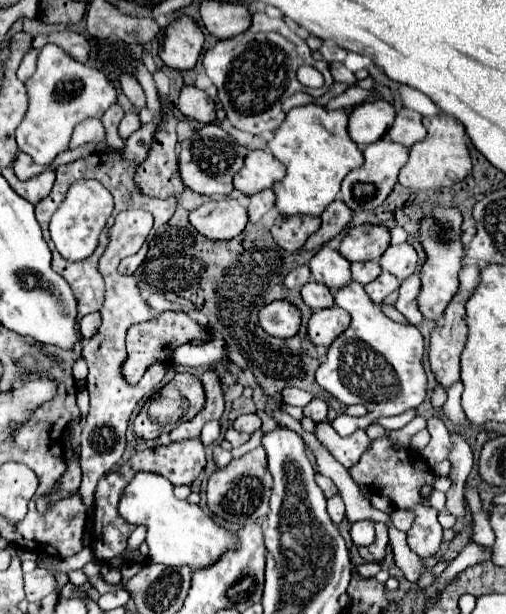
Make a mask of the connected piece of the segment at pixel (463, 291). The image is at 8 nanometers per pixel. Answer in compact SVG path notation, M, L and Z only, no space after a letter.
M463 267L459 273L459 291L455 293L455 297L451 299L451 303L447 305L445 313L439 317L435 329L431 331L431 343L429 343L429 363L431 363L431 371L435 373L435 379L447 389L453 383L459 381L459 355L463 351L465 345L465 335L467 335L467 327L465 327L465 303L471 297L471 293L475 291L475 285L479 283L479 267Z

